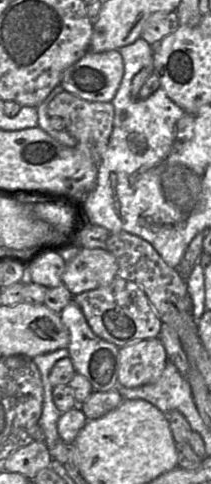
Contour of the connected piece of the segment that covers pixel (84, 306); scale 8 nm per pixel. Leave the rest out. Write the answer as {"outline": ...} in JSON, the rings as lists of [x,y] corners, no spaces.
{"outline":[[[118,276],[107,286],[73,296],[90,328],[101,339],[121,348],[140,340],[159,338],[161,320],[144,291],[134,282]]]}

